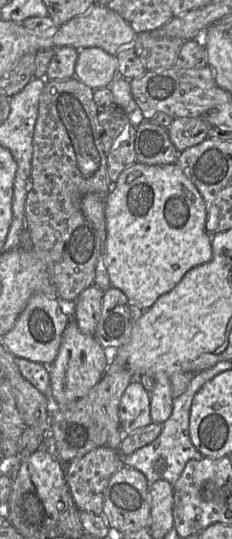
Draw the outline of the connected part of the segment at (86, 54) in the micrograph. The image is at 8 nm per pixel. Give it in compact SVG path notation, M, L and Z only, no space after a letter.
M98 47L77 50L78 58L74 77L91 89L107 87L114 77L120 75L115 55Z

